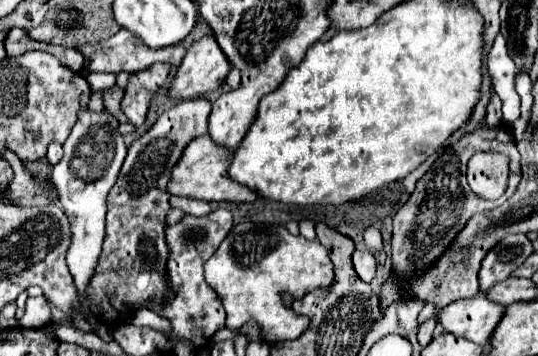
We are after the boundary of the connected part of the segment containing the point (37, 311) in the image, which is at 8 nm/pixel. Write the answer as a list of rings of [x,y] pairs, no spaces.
[[[29,297],[25,303],[25,315],[19,319],[19,325],[25,329],[39,329],[51,321],[51,311],[45,297]]]

